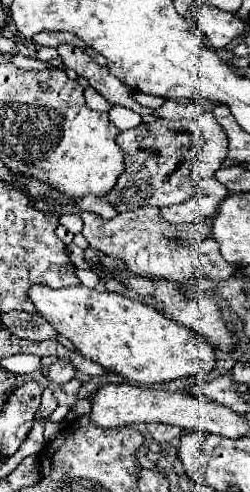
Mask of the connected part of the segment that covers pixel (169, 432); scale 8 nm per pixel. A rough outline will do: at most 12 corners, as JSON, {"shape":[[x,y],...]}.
{"shape":[[148,424],[158,444],[174,442],[182,428],[170,424]]}

